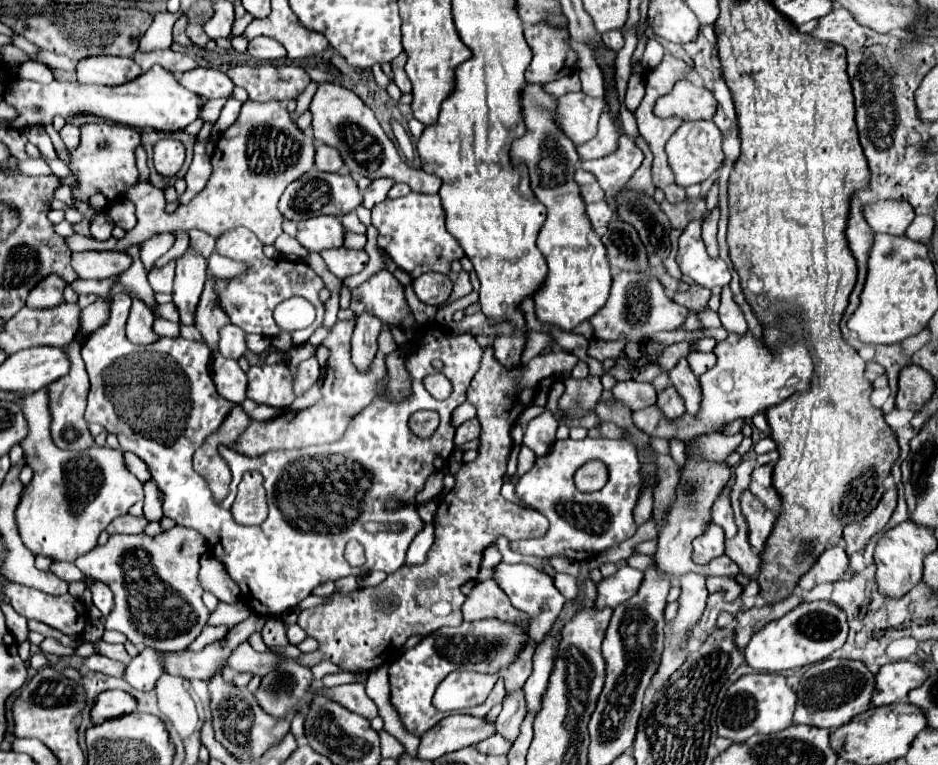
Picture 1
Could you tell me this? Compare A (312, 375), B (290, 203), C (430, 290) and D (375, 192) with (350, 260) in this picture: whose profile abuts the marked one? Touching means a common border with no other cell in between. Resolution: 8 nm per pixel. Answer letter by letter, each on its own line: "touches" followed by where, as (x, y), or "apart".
A: apart
B: apart
C: apart
D: apart

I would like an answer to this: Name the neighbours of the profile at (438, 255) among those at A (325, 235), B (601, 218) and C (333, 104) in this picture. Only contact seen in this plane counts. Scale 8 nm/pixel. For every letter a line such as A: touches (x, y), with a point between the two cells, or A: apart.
A: apart
B: apart
C: touches (423, 192)

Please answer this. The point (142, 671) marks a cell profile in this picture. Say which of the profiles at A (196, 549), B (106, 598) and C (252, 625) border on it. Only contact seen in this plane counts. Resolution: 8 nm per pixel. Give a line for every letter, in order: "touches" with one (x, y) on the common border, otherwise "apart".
A: touches (150, 648)
B: apart
C: touches (162, 662)

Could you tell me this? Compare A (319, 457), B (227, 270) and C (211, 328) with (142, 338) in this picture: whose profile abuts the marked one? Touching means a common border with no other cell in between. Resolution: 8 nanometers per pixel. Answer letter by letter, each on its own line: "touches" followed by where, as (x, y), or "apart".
A: touches (126, 333)
B: apart
C: apart

